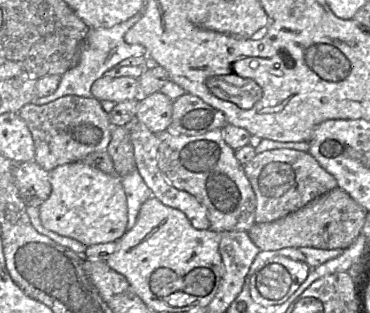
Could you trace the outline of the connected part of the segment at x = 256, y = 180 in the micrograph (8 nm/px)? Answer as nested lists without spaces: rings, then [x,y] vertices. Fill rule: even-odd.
[[[294,149],[264,151],[256,154],[243,167],[256,197],[255,223],[267,223],[283,218],[338,187],[335,177],[327,172],[310,153]]]

